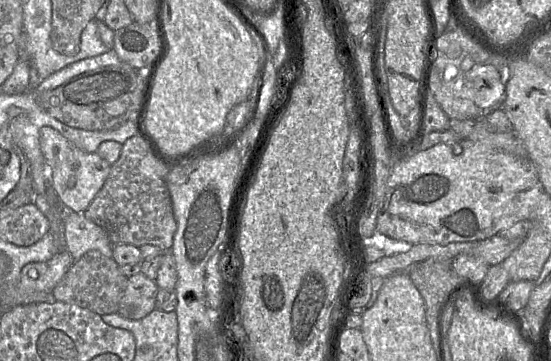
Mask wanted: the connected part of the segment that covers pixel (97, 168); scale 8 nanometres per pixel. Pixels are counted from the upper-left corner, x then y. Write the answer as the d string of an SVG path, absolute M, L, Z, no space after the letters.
M51 127L40 130L39 141L48 166L49 184L67 208L83 213L105 184L111 165L96 152L89 153L79 149Z

